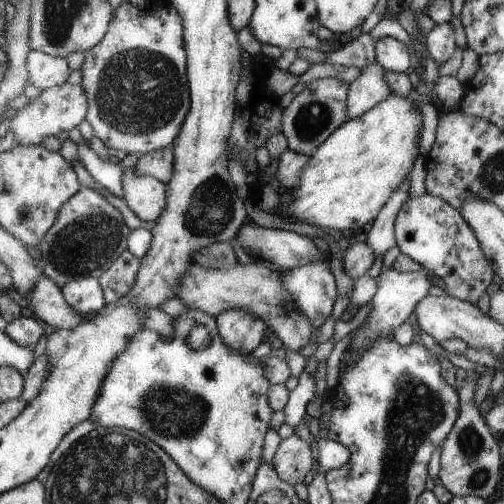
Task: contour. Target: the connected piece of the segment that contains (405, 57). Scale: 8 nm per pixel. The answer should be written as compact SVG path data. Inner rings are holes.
M382 36L375 41L374 60L381 68L393 72L408 72L410 56L407 47L393 37Z

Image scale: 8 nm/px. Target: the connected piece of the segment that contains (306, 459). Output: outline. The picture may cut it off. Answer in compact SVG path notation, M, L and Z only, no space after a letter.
M293 434L280 439L274 455L270 460L276 475L292 487L303 482L303 476L307 474L313 462L309 443Z

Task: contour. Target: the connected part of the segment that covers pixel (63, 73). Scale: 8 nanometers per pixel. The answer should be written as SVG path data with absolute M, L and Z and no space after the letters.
M29 51L27 66L30 84L41 91L62 85L71 76L71 66L65 57L54 57L43 51Z

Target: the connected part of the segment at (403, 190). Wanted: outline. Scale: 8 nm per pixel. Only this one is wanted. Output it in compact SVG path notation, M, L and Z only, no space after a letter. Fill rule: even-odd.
M409 179L401 184L394 191L389 201L377 214L367 231L365 243L373 251L374 259L376 256L383 257L383 254L392 246L396 245L394 237L394 220L399 207L408 199Z

